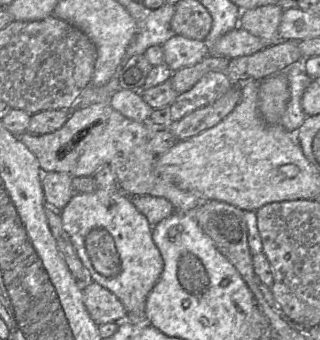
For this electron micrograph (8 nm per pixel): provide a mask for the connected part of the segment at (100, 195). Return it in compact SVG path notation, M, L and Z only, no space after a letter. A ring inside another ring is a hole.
M108 165L93 174L96 190L92 193L76 192L68 204L60 211L62 225L68 233L77 256L90 274L90 279L112 292L124 305L128 317L126 321L148 324L145 318L146 300L161 277L164 261L152 239L152 226L147 218L132 203L131 197L119 187L115 172Z

